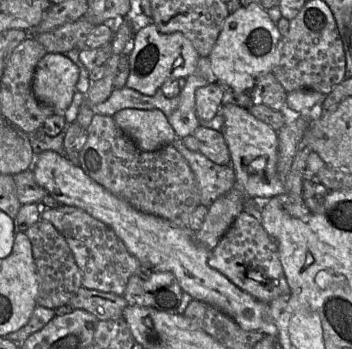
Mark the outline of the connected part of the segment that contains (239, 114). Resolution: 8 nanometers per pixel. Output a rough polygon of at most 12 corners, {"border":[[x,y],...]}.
{"border":[[223,105],[235,184],[208,207],[196,241],[217,246],[248,201],[286,193],[278,131]]}

